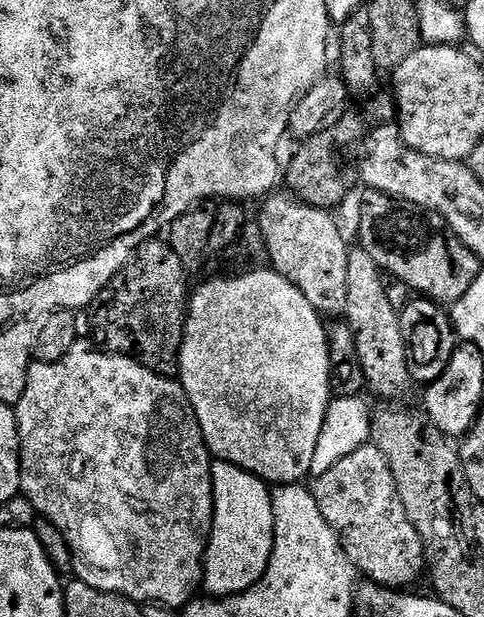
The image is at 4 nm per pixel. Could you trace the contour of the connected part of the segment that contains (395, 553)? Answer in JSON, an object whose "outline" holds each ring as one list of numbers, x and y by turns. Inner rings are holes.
{"outline":[[368,445,368,446,362,447,361,449,357,449,353,453,349,453,349,457,341,457,341,461,337,461,336,463,330,464,330,466,328,466,326,468,326,470,327,470,327,472,325,472,324,475,321,476,320,479,316,481,316,483,313,483,315,500,317,501,317,509,321,509,321,517,325,517,325,521,329,521,329,525,333,529,333,533,335,534,335,538,338,539,340,545,342,545,342,547,345,549,345,553,349,557,349,561,353,561,353,565,355,566,356,571,359,572,360,576,366,577,368,580,370,580,370,582,377,583,381,587,385,587,388,589,407,589,407,588,410,588,407,586,409,586,410,583,413,582,414,579,417,578,418,575,422,573,422,571,424,574,424,571,425,571,425,548,424,548,423,542,421,541,421,537,417,533,417,529,414,527,413,524,411,524,411,522,409,521,409,517,405,513,405,505,401,505,401,497,397,493,397,481,393,481,393,469,389,469,389,461,385,457,385,453,381,453,381,449,377,449,376,447,374,447,374,445]]}

